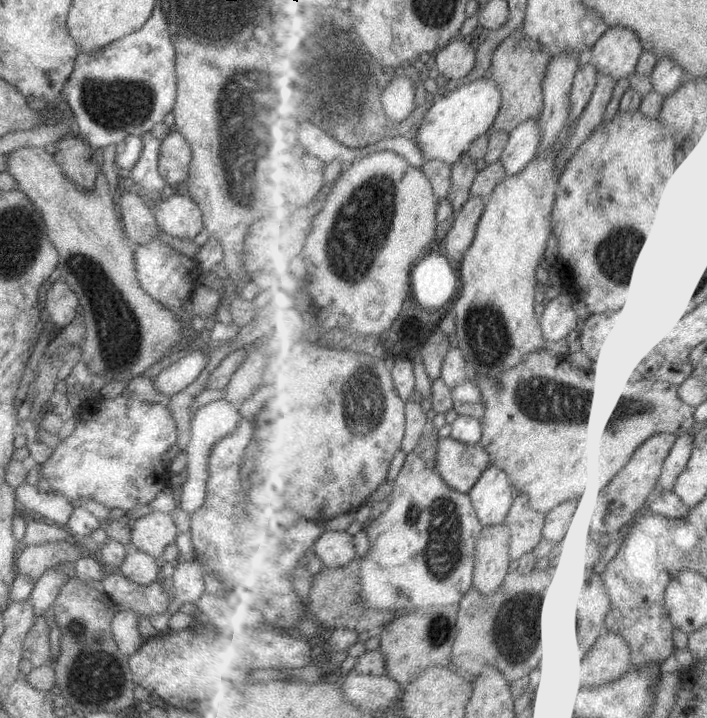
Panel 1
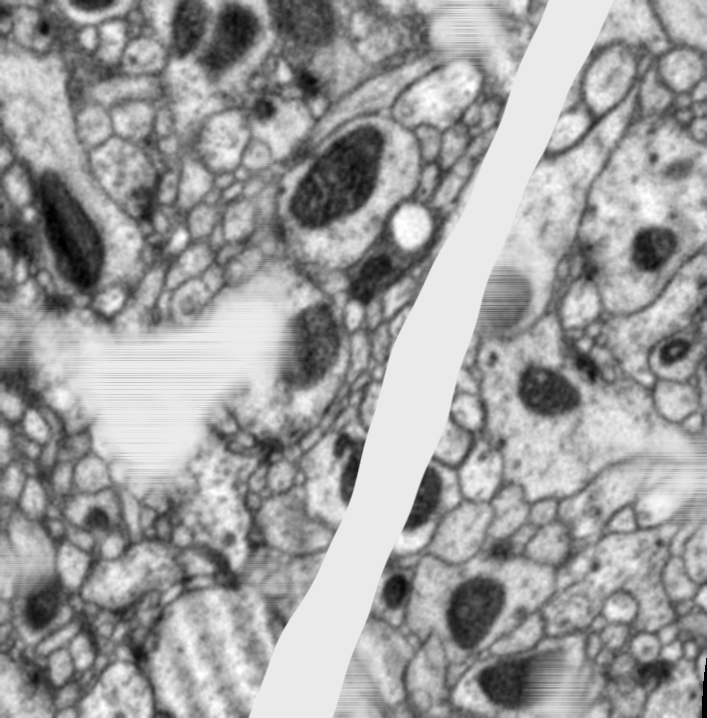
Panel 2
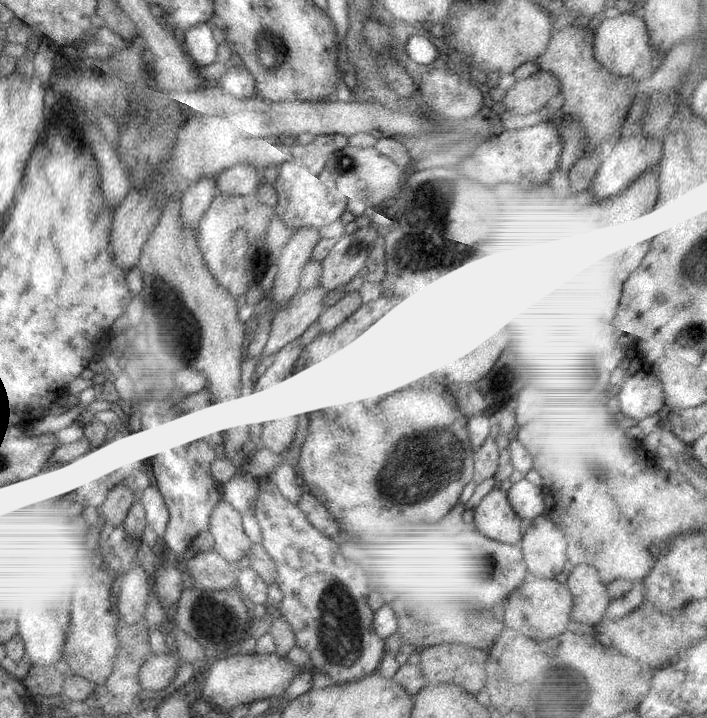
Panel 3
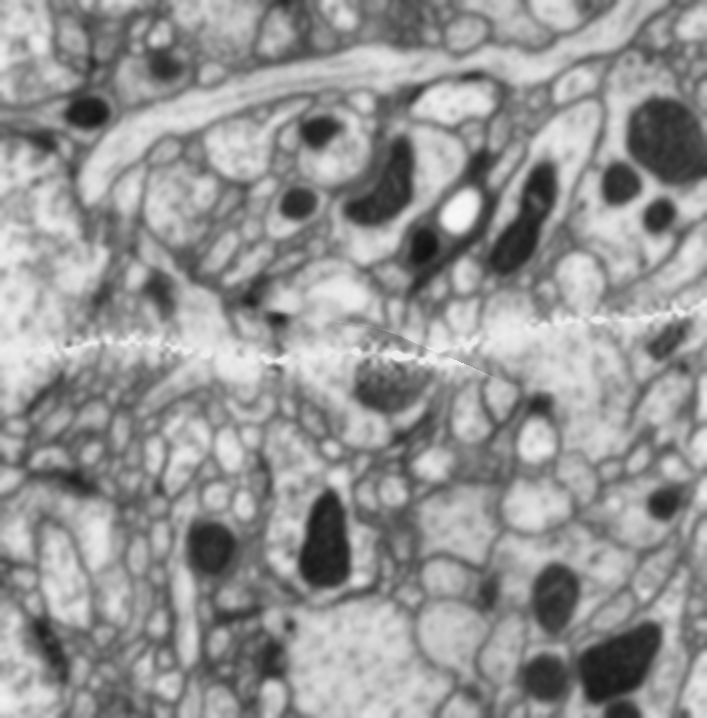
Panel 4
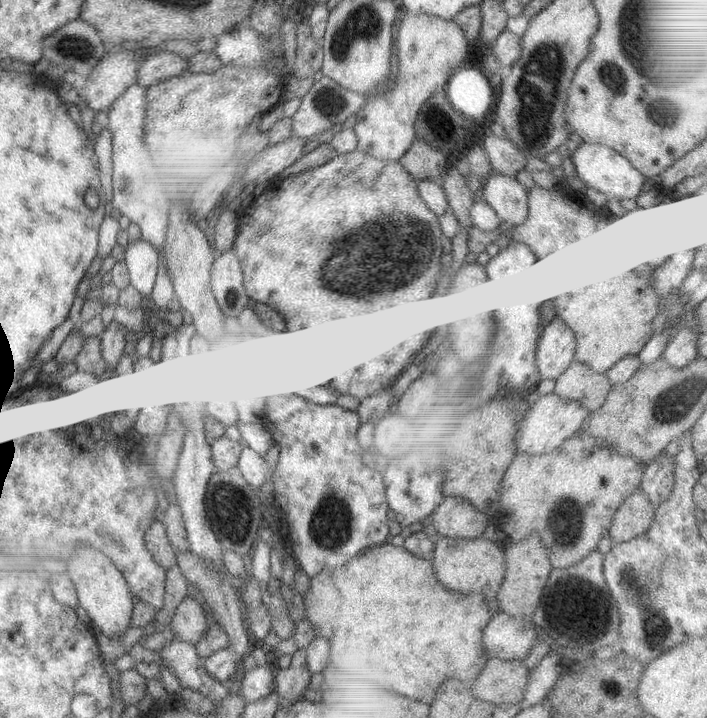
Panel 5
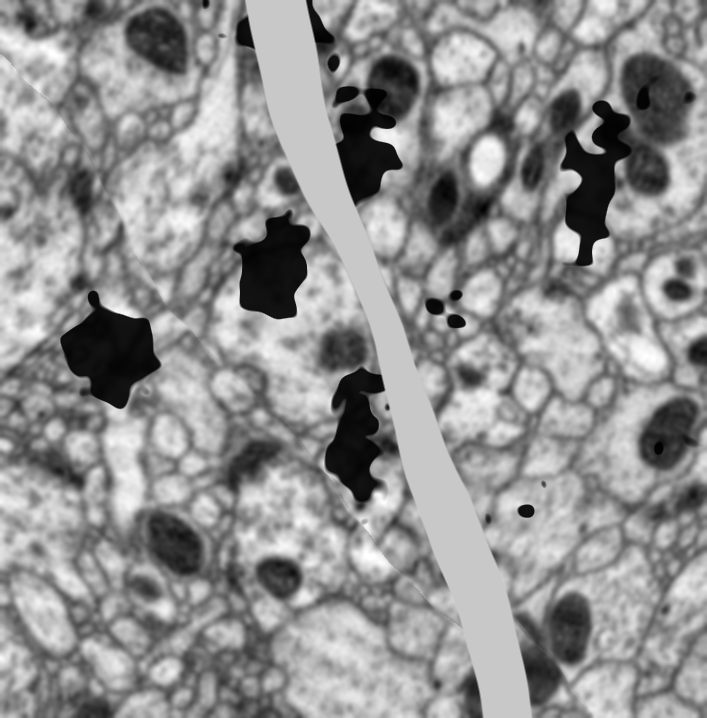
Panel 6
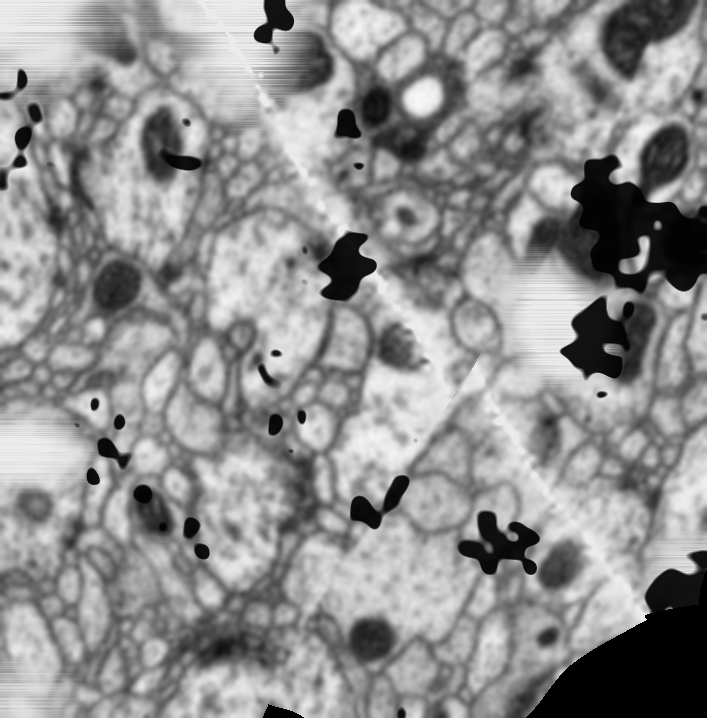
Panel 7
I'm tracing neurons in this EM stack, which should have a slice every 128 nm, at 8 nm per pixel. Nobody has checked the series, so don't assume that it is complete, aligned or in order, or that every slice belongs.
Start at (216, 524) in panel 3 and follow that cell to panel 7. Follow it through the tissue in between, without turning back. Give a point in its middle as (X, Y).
(163, 377)

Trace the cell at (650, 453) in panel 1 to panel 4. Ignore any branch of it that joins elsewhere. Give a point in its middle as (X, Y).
(664, 416)

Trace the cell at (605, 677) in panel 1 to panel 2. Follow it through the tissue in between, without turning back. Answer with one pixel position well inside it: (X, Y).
(531, 632)

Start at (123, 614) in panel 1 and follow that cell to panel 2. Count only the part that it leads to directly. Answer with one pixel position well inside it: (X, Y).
(72, 566)

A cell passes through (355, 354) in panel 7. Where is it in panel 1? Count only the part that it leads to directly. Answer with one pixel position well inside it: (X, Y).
(461, 465)

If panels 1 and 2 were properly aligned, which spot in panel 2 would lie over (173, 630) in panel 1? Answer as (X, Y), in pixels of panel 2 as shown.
(115, 539)

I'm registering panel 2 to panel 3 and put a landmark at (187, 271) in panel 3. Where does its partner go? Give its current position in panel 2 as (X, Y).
(90, 201)

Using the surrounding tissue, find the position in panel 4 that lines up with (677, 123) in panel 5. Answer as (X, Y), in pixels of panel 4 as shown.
(671, 226)

